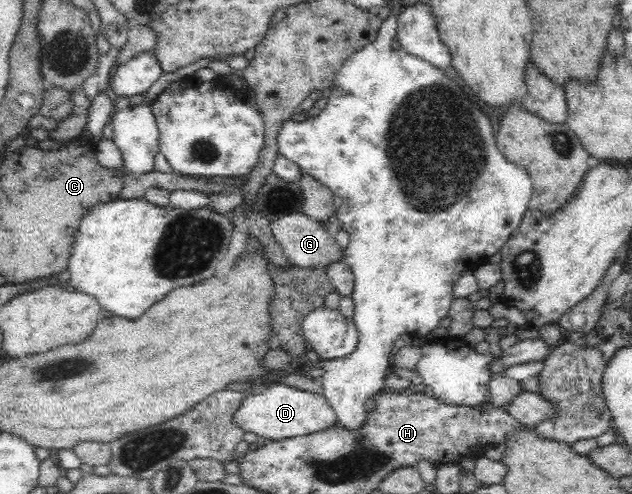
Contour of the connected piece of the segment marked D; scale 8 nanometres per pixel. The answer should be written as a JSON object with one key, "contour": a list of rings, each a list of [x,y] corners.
{"contour":[[[275,382],[254,392],[240,401],[240,407],[232,415],[232,422],[242,428],[244,433],[252,432],[257,437],[267,437],[270,441],[280,441],[298,435],[316,433],[334,425],[335,411],[326,401],[323,393],[300,390],[286,384]]]}

